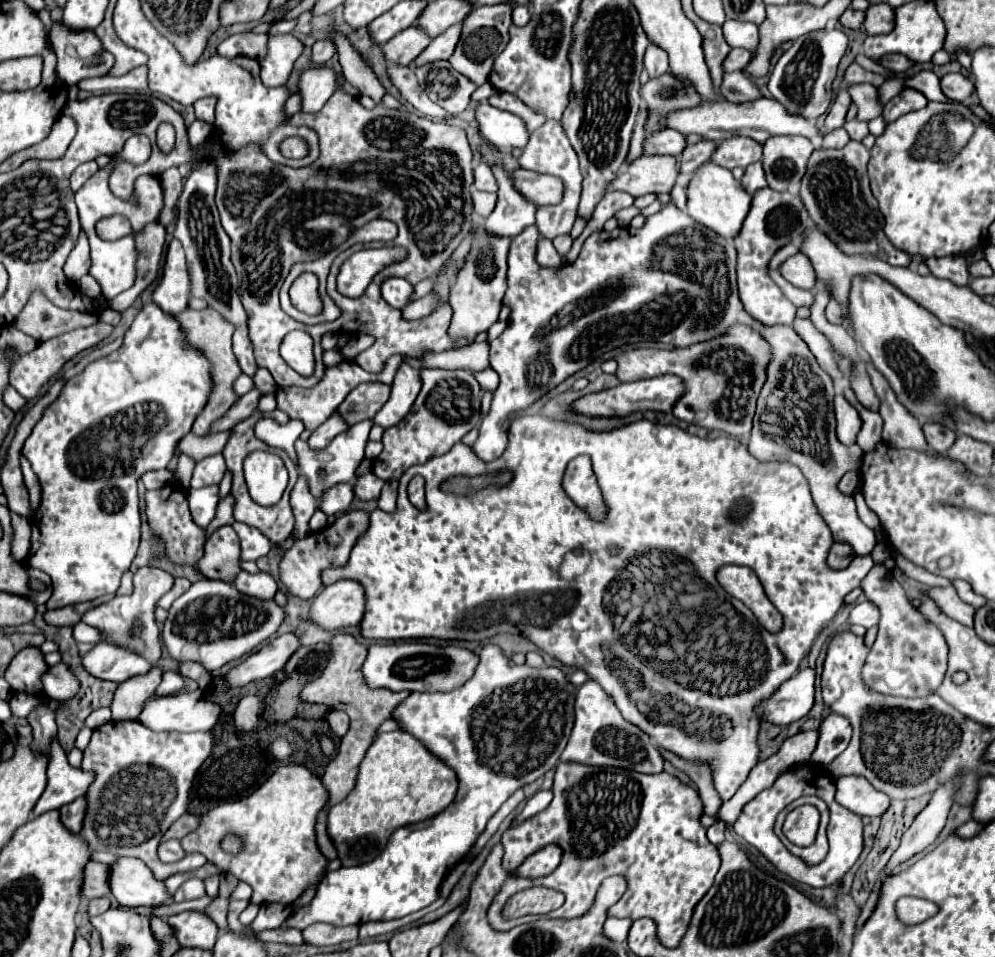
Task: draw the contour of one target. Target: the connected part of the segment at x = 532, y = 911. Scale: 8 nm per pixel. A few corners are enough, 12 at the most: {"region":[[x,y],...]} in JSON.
{"region":[[530,887],[502,907],[504,919],[544,915],[564,903],[560,891]]}

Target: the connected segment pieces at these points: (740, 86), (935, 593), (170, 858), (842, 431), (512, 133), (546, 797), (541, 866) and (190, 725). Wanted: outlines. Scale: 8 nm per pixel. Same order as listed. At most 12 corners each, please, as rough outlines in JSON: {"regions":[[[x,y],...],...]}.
{"regions":[[[724,73],[720,93],[730,103],[762,99],[754,77]],[[930,587],[924,595],[950,619],[972,627],[976,609],[952,587]],[[170,839],[158,847],[162,863],[178,861],[185,854],[180,841]],[[840,393],[834,399],[836,433],[854,445],[862,427],[858,411]],[[478,103],[480,137],[500,151],[524,147],[520,117]],[[538,791],[528,799],[512,825],[534,817],[550,805],[550,791]],[[550,844],[528,857],[518,873],[536,879],[559,865],[562,849]],[[202,693],[146,701],[136,721],[156,733],[210,731],[222,709]]]}

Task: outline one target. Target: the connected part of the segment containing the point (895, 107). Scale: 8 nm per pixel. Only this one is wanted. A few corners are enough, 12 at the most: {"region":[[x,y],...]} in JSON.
{"region":[[904,87],[884,105],[886,123],[926,107],[928,99]]}

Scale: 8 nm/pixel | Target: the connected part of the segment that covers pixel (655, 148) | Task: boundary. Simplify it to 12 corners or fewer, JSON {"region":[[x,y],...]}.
{"region":[[674,129],[648,133],[646,155],[674,155],[686,147]]}

